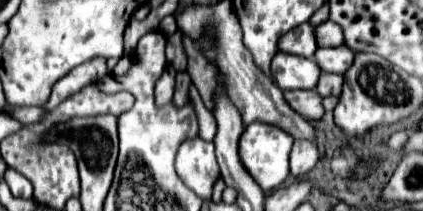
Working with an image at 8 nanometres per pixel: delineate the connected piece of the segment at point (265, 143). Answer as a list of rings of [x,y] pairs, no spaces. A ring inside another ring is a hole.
[[[263,122],[249,124],[239,138],[239,158],[249,176],[261,186],[261,190],[273,190],[281,186],[289,176],[289,150],[293,146],[293,138],[277,126],[265,126]]]

